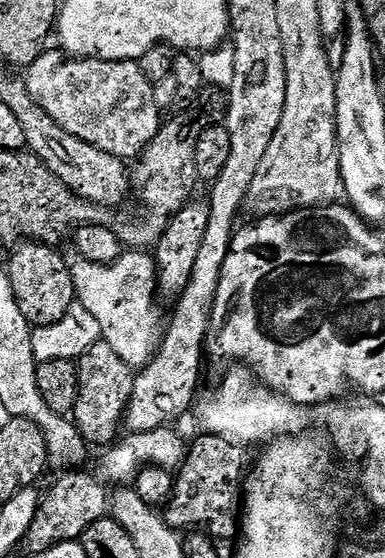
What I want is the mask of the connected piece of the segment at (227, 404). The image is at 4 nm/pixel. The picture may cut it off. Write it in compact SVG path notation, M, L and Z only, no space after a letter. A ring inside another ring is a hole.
M234 366L223 378L222 385L203 402L198 416L202 419L203 433L229 437L230 440L245 446L262 446L277 437L301 433L306 412L305 407L286 400L265 386L260 386L249 368Z

